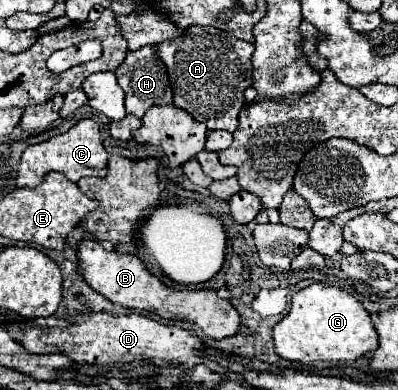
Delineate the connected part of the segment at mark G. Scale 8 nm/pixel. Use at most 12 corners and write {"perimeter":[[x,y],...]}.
{"perimeter":[[314,283],[274,327],[278,357],[336,365],[372,353],[358,299]]}

